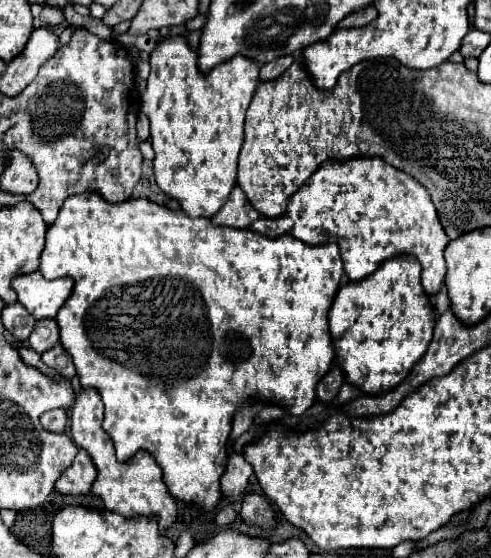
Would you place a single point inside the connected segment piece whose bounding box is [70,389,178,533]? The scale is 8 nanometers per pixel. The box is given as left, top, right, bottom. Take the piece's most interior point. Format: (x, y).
(133, 488)

